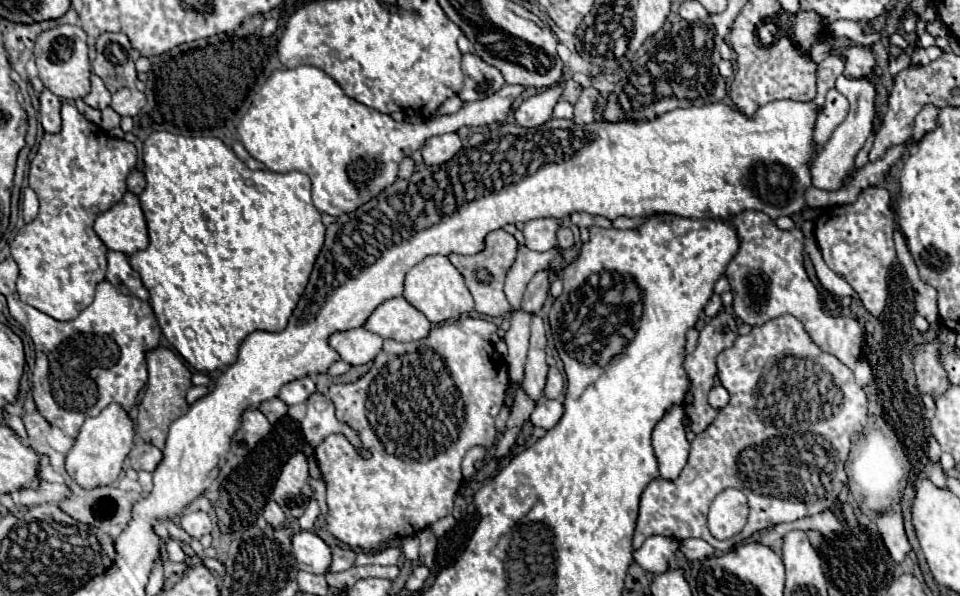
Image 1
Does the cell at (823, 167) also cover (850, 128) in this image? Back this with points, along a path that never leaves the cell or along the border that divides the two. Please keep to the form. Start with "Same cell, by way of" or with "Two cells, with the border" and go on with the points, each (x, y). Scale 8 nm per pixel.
Same cell, by way of (838, 146)

